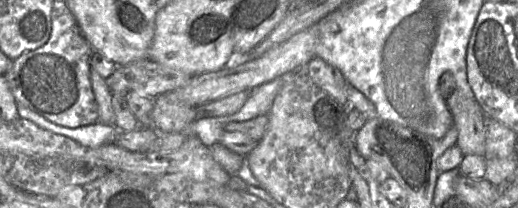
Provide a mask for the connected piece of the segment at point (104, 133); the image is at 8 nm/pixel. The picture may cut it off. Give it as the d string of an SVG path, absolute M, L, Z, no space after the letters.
M16 103L18 116L30 120L37 126L55 134L63 135L86 147L99 147L104 144L114 143L118 129L114 125L95 122L77 128L68 128L57 125L39 114L33 112L22 104Z

